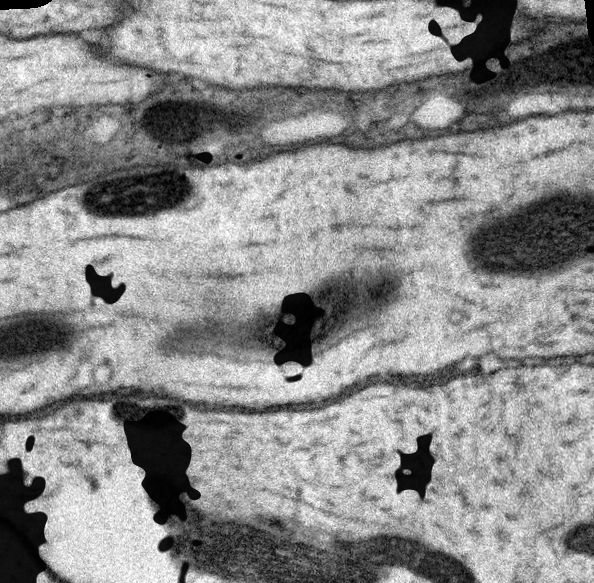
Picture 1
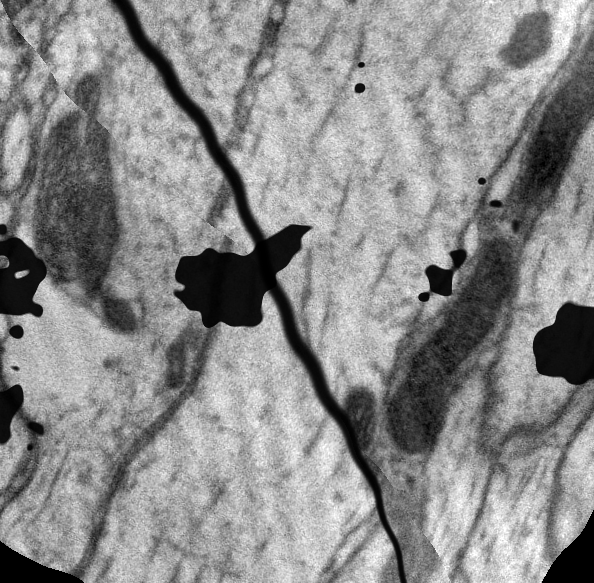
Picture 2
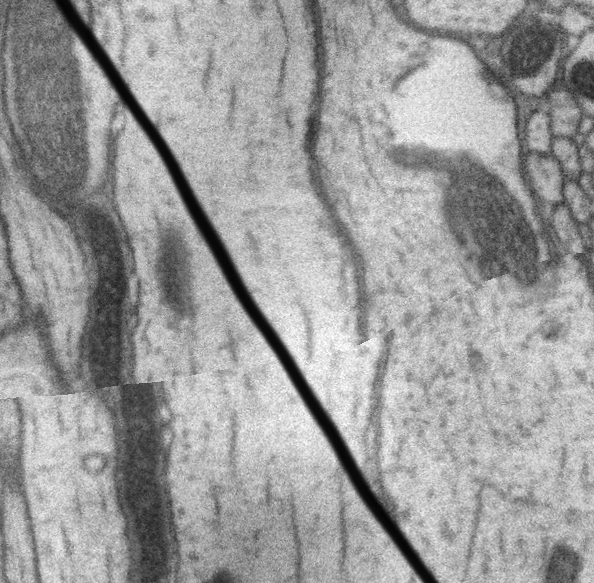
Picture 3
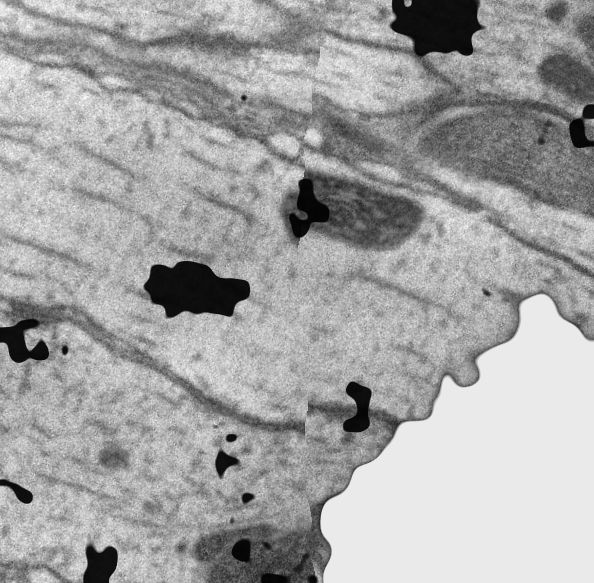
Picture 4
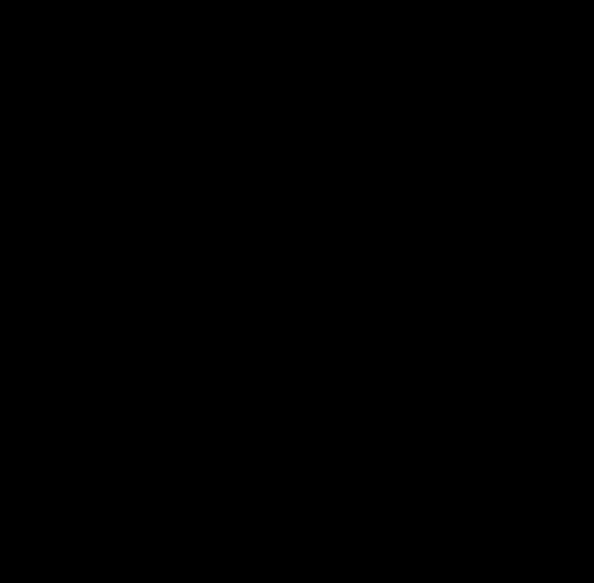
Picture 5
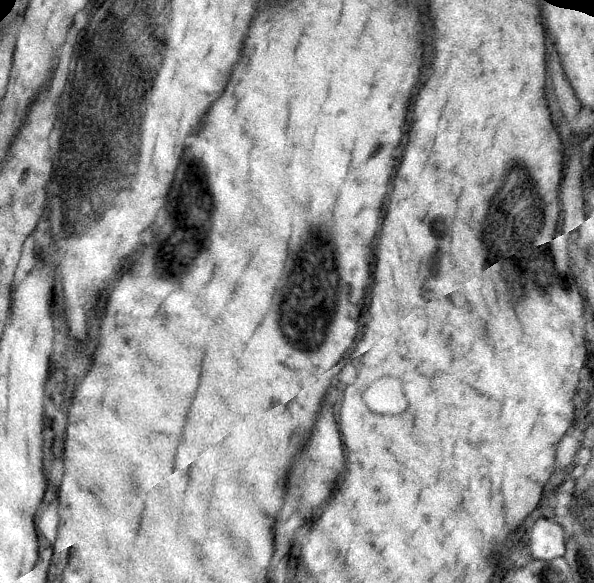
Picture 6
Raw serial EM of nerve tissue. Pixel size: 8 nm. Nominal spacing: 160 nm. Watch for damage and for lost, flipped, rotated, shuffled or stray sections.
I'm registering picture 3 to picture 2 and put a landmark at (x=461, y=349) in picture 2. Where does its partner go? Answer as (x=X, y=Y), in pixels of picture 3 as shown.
(x=94, y=310)

